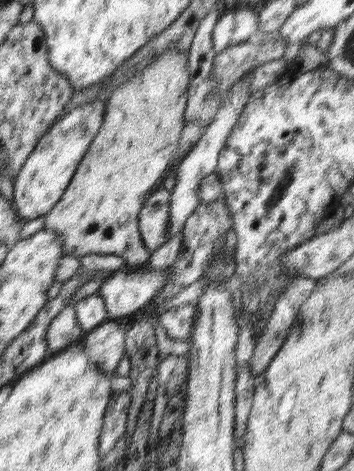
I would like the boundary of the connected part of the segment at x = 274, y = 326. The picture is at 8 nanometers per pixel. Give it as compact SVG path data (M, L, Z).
M299 276L281 293L267 324L267 330L259 338L259 342L256 342L253 356L250 359L253 377L259 377L261 371L265 371L265 367L277 355L281 345L285 343L300 307L309 298L316 283L315 279Z

